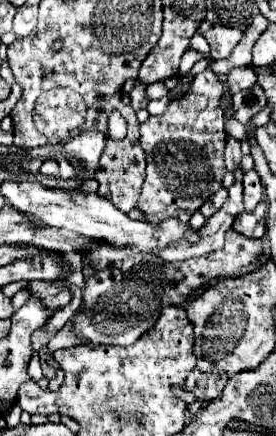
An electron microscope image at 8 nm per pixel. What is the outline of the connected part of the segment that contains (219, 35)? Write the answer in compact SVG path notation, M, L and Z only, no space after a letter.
M217 23L211 25L211 29L203 33L203 37L211 45L211 59L227 59L241 39L241 29L233 29Z

